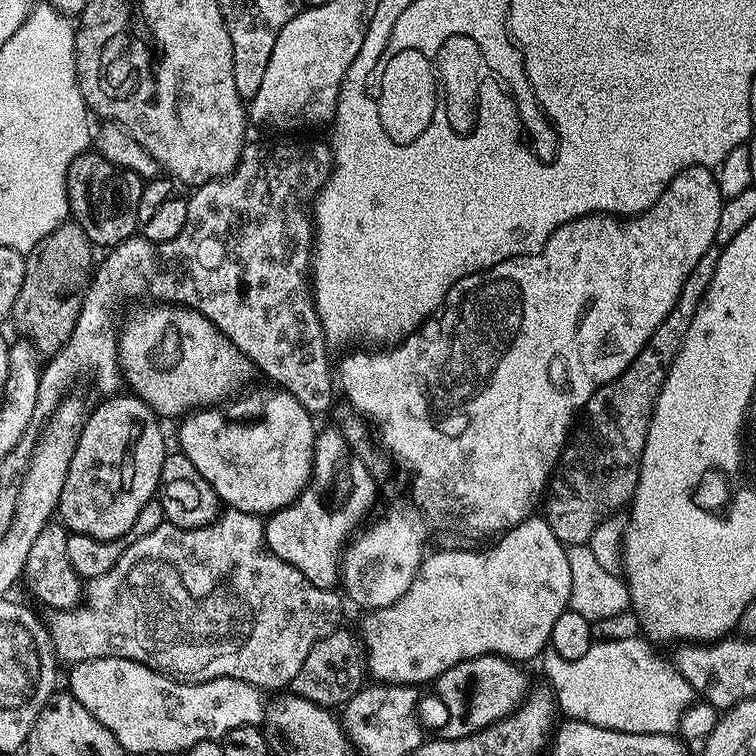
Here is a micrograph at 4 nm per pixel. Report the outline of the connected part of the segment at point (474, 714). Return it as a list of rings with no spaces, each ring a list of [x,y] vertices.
[[[479,656],[458,662],[450,666],[434,681],[434,688],[440,695],[440,700],[444,703],[444,712],[448,717],[444,720],[443,739],[457,740],[466,738],[470,734],[480,732],[483,728],[489,728],[492,724],[505,720],[511,716],[522,704],[524,704],[528,692],[528,676],[523,672],[521,665],[515,660],[510,660],[506,656]]]

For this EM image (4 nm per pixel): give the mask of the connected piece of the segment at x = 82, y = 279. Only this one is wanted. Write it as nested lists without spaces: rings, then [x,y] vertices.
[[[65,222],[25,255],[26,278],[22,278],[22,290],[18,290],[18,302],[14,302],[10,320],[20,327],[21,337],[32,341],[41,357],[51,358],[70,338],[74,322],[78,322],[94,271],[92,252],[94,245],[86,238],[86,230],[78,223]]]

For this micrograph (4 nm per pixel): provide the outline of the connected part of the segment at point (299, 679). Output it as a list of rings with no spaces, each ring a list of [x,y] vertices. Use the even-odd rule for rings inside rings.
[[[344,626],[335,628],[330,634],[326,634],[326,638],[316,640],[314,646],[310,646],[310,654],[306,654],[306,662],[302,662],[302,666],[298,669],[298,674],[294,674],[290,685],[291,691],[295,695],[306,698],[315,704],[320,704],[329,710],[336,710],[347,704],[350,698],[354,698],[356,692],[365,687],[366,652],[358,639],[357,633],[355,636],[354,633],[347,632],[346,628]]]

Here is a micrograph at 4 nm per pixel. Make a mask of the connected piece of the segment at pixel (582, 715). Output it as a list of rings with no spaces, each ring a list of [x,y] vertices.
[[[637,636],[593,642],[577,660],[563,660],[551,650],[543,653],[544,672],[552,683],[551,695],[565,717],[634,734],[667,736],[677,731],[688,703],[694,700],[690,682],[669,661],[667,664],[655,656],[647,639]]]

